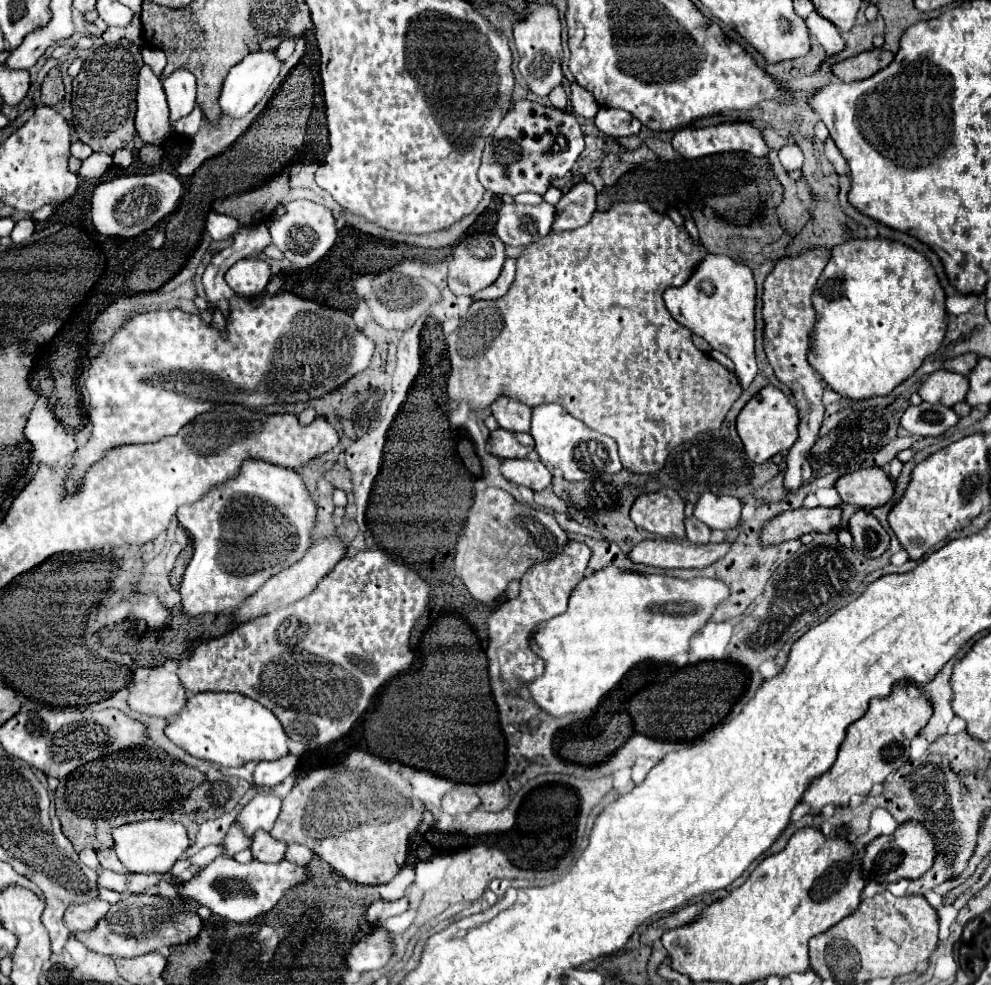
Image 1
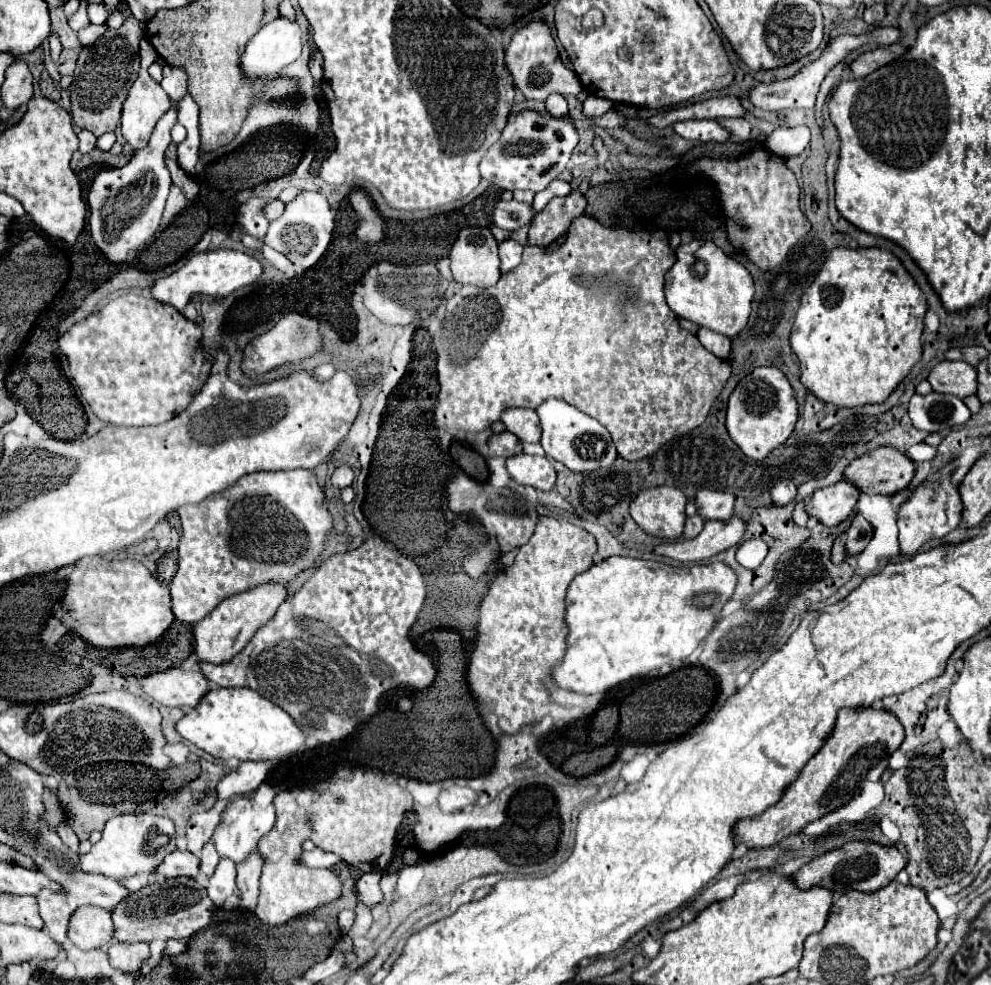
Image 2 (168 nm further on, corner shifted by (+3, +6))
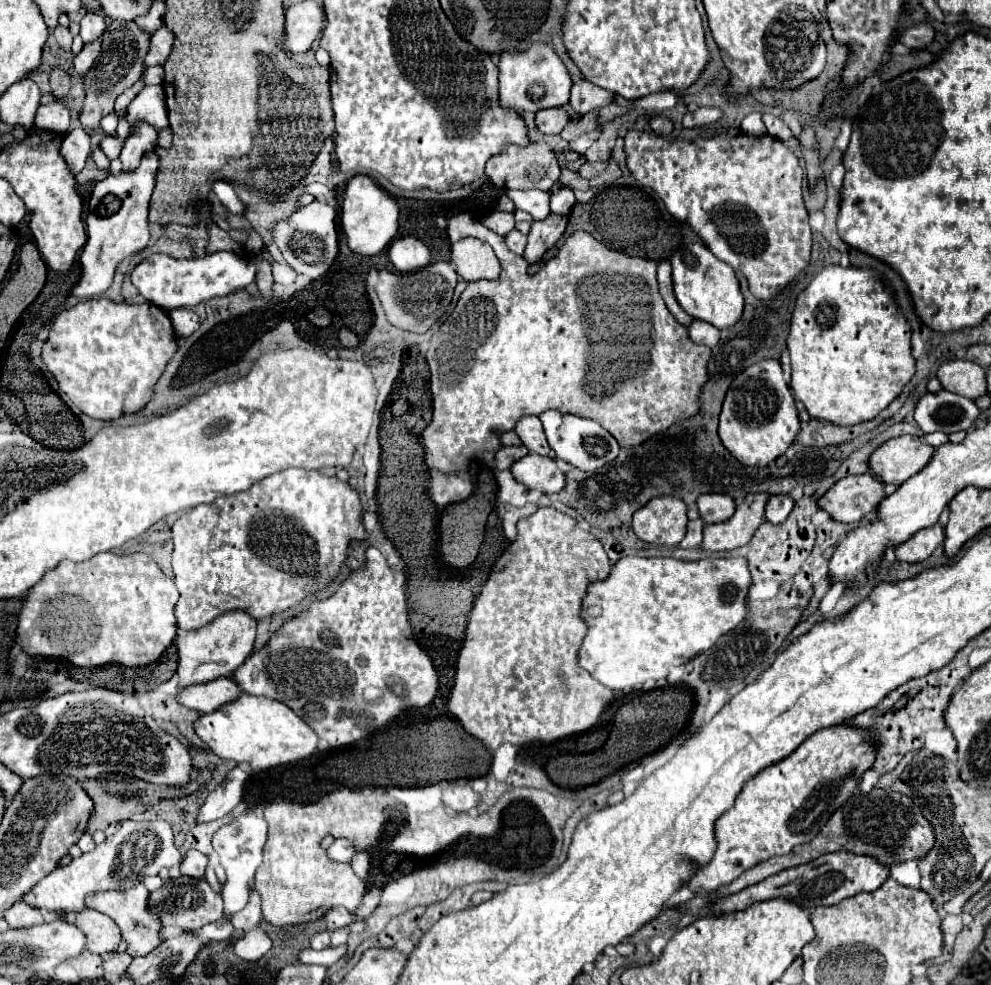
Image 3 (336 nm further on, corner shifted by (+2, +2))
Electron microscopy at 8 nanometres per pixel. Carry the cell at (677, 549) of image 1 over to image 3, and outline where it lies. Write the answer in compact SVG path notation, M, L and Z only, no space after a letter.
M748 494L730 520L704 526L704 540L698 548L708 552L724 552L748 544L760 526L766 500L768 494Z

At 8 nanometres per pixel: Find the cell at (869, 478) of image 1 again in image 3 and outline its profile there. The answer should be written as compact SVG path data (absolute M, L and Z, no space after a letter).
M898 436L884 442L868 460L870 470L884 484L900 486L918 474L932 458L934 448L914 436Z

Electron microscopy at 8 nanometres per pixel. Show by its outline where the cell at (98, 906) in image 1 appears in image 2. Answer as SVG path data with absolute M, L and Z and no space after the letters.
M97 906L79 908L69 920L67 936L77 948L83 950L101 948L105 942L113 940L111 912Z

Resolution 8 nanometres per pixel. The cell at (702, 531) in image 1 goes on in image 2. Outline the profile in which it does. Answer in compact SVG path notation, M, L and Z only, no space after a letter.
M695 514L695 516L687 518L685 530L683 530L683 538L695 538L701 530L703 530L703 518L699 514Z

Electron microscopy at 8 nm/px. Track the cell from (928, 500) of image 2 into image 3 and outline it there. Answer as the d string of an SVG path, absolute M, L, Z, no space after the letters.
M936 524L932 528L918 530L912 538L894 548L900 562L920 562L926 560L938 546L944 544L944 526Z

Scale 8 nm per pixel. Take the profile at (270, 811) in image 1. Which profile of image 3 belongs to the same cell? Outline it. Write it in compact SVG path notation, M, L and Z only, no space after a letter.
M250 810L244 816L236 818L236 824L226 824L220 826L220 830L214 834L212 846L220 858L222 868L226 870L228 882L222 888L222 900L224 900L224 910L226 914L236 914L242 910L248 902L248 892L250 892L250 882L254 880L256 868L262 864L262 848L268 838L268 822L264 820L260 810Z

